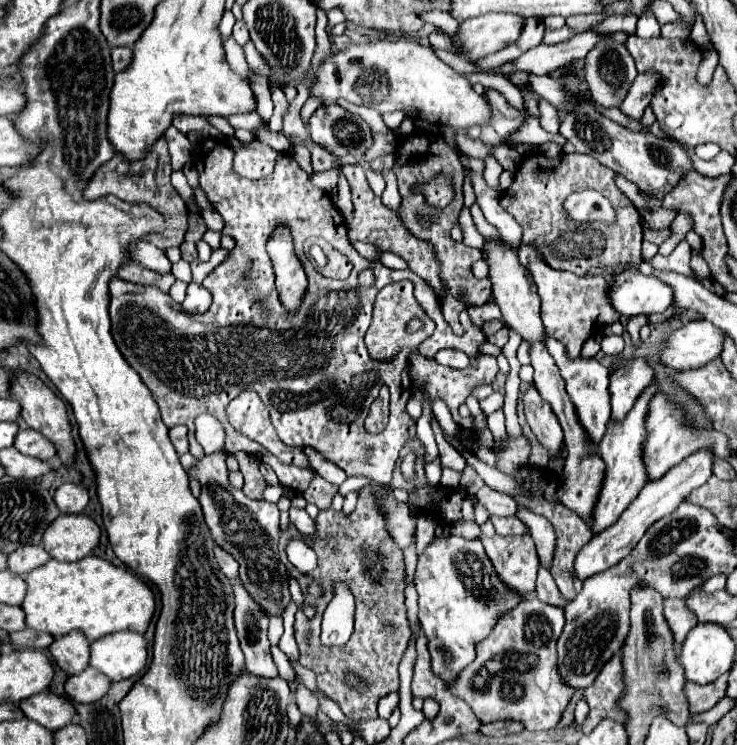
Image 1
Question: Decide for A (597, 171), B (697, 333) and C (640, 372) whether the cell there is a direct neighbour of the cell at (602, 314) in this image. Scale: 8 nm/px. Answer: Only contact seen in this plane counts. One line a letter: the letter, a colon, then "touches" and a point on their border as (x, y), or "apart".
A: touches (552, 267)
B: apart
C: apart

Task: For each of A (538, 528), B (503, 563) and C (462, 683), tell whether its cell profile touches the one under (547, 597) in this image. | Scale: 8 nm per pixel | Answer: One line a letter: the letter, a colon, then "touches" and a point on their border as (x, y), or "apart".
A: touches (545, 566)
B: touches (535, 580)
C: touches (548, 603)

